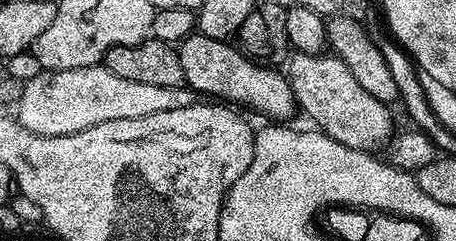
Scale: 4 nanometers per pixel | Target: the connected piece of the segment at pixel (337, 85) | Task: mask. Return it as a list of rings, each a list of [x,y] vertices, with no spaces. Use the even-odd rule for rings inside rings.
[[[292,52],[285,65],[285,76],[291,82],[296,106],[307,112],[312,121],[310,124],[318,132],[329,135],[337,143],[375,153],[382,145],[384,148],[396,132],[395,121],[387,110],[390,109],[388,102],[373,99],[373,95],[361,88],[353,75],[349,75],[349,67],[330,52]]]

